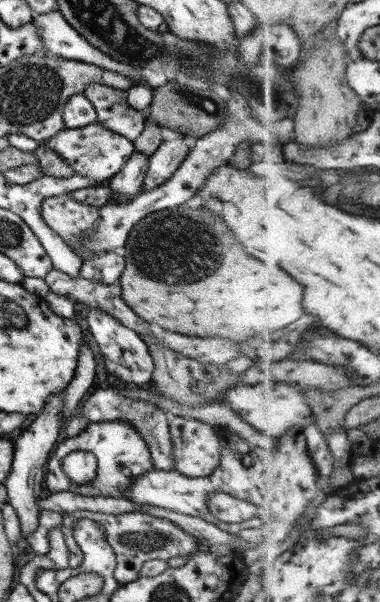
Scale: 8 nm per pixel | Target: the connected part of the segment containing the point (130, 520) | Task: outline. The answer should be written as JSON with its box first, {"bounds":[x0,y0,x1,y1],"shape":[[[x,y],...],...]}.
{"bounds":[61,510,197,584],"shape":[[[74,510],[73,512],[61,513],[61,532],[68,551],[68,567],[77,568],[82,562],[83,554],[77,546],[70,530],[73,519],[89,519],[103,527],[105,541],[111,547],[115,555],[116,565],[113,576],[118,584],[132,582],[137,578],[137,572],[141,570],[141,564],[146,560],[165,560],[173,556],[183,556],[196,550],[197,539],[187,534],[174,522],[165,518],[151,516],[141,511],[131,511],[121,514],[105,514],[102,512],[91,512],[88,510]]]}

